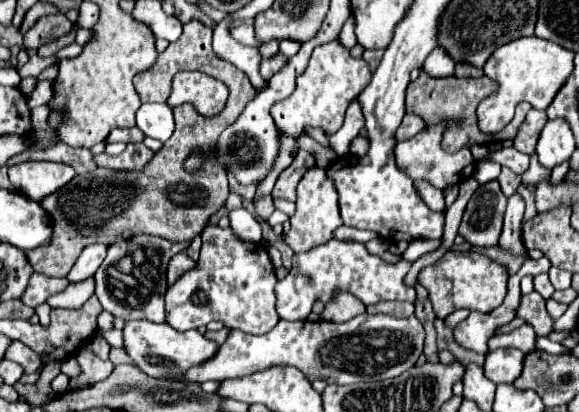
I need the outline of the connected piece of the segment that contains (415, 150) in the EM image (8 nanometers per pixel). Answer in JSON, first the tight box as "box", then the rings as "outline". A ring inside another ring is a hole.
{"box":[396,121,476,189],"outline":[[[444,121],[433,127],[427,127],[420,131],[416,137],[412,137],[412,139],[402,141],[402,143],[396,145],[396,161],[408,173],[408,177],[412,177],[412,179],[424,179],[424,181],[432,183],[438,189],[446,189],[448,185],[456,185],[456,183],[466,181],[474,173],[476,165],[474,165],[472,151],[468,147],[462,147],[456,153],[446,153],[442,149],[440,141],[442,141],[442,134],[445,129],[446,122]]]}

